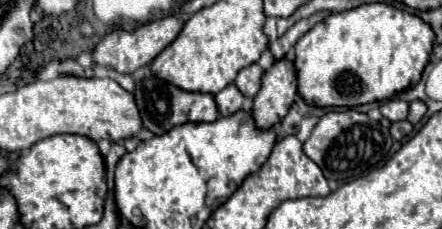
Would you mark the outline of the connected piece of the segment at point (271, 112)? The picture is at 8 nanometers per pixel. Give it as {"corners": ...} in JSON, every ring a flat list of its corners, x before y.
{"corners":[[286,59,276,61,262,77,262,87,254,97,252,117,258,129,266,131,280,123,296,99,296,71]]}

